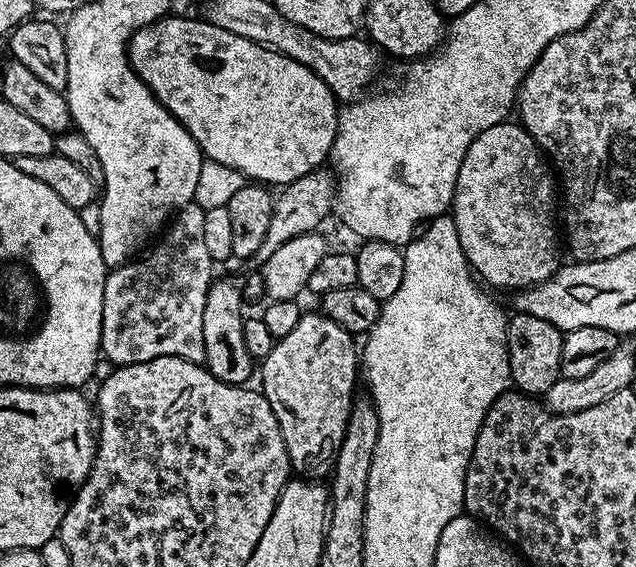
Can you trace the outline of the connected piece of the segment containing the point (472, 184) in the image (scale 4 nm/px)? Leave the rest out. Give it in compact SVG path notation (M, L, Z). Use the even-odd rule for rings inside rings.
M520 123L491 126L491 130L483 130L483 134L467 146L463 166L459 166L459 178L455 182L451 215L459 230L459 242L469 267L486 285L494 284L497 288L512 290L531 288L551 278L557 271L559 184L541 149Z

